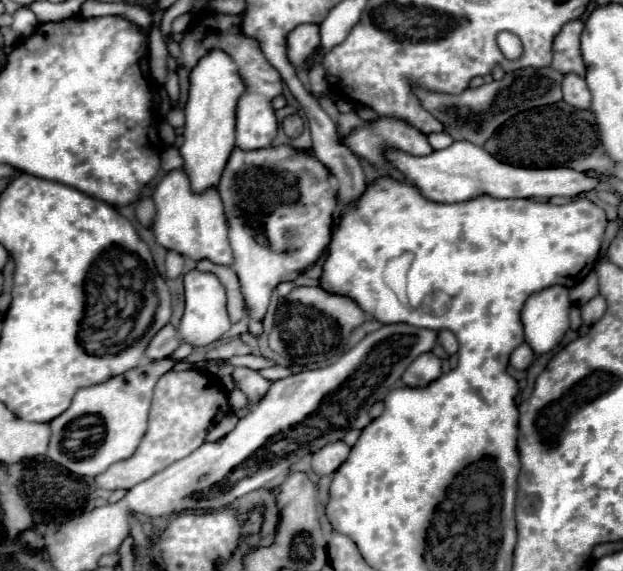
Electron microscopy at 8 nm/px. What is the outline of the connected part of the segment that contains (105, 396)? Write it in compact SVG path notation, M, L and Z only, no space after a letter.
M171 359L149 361L101 385L79 389L71 407L49 423L51 439L47 457L81 477L97 477L113 463L131 457L147 431L153 387L161 375L171 371L173 365L175 361Z

